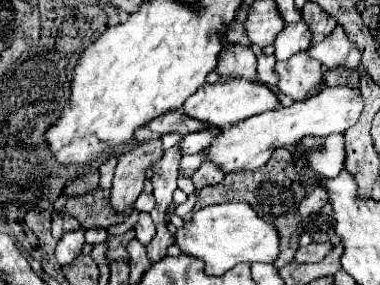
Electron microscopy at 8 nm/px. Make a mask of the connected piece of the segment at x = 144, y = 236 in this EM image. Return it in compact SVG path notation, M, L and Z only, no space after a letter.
M140 213L140 215L138 215L138 223L134 225L134 231L136 231L136 239L138 239L140 243L144 243L144 245L150 243L150 239L152 239L154 233L156 233L156 229L154 229L154 221L150 219L148 213Z

